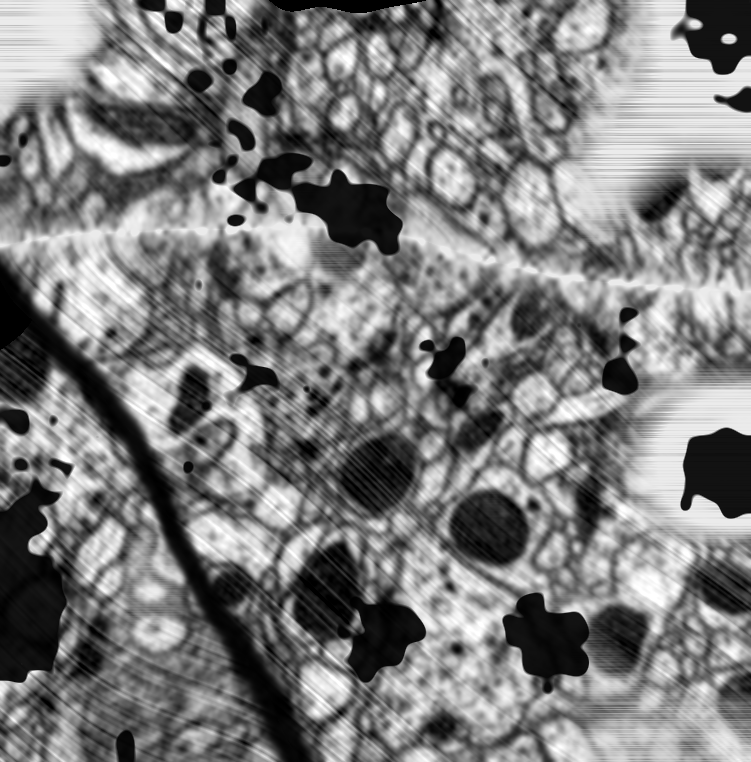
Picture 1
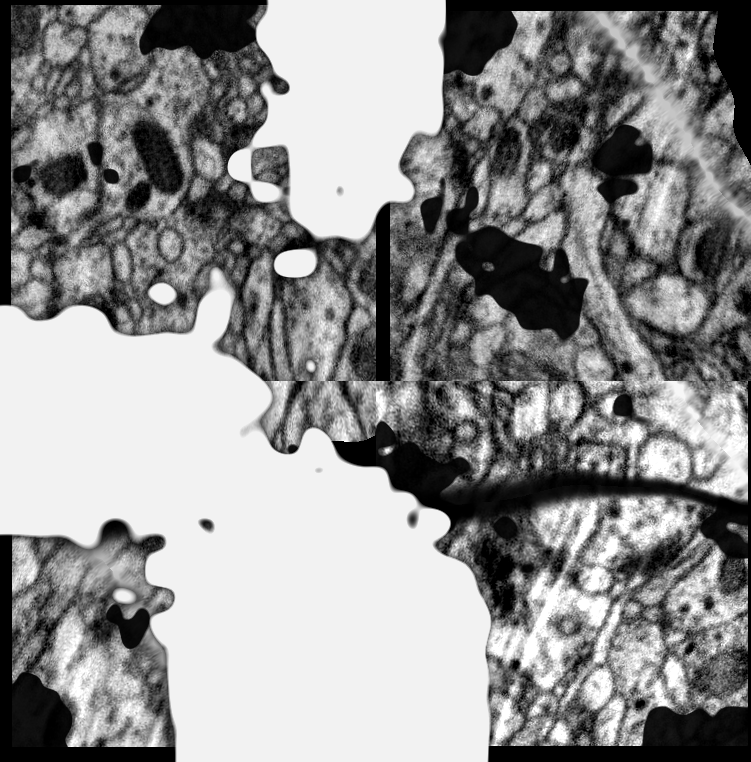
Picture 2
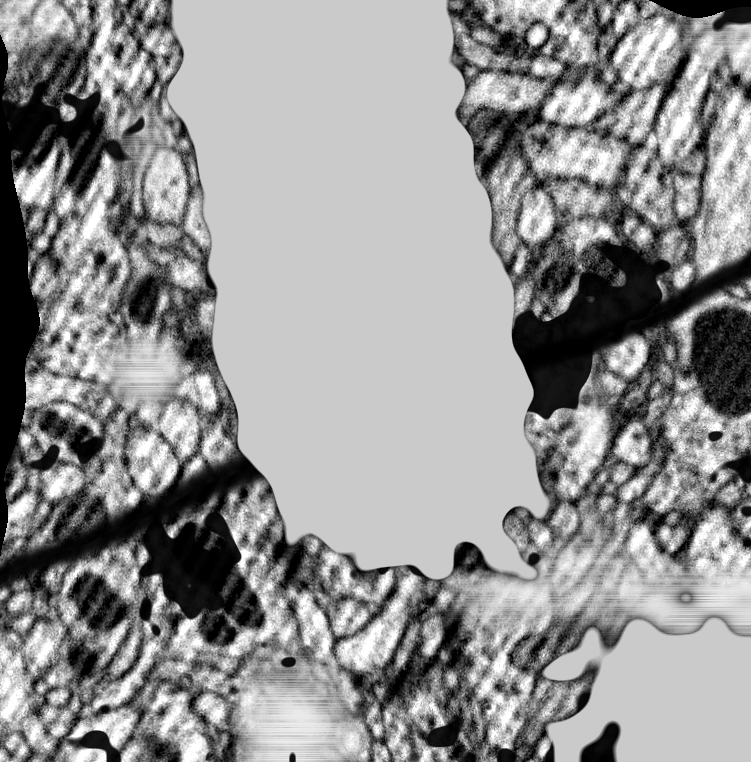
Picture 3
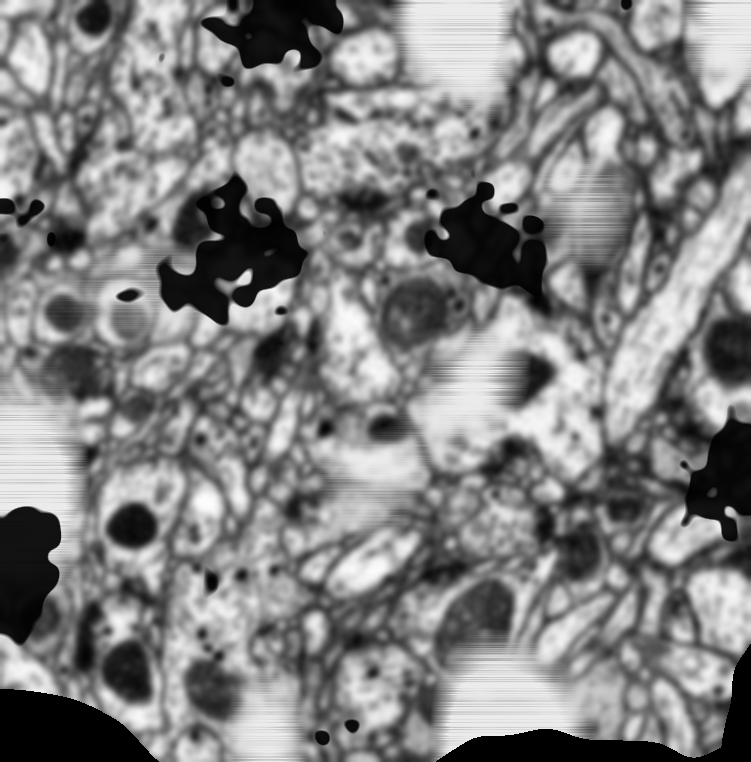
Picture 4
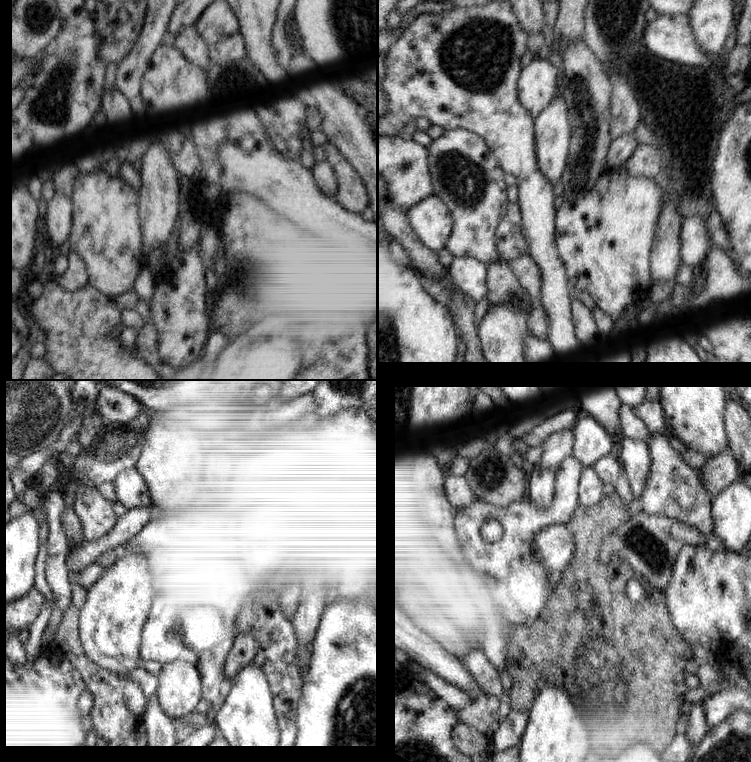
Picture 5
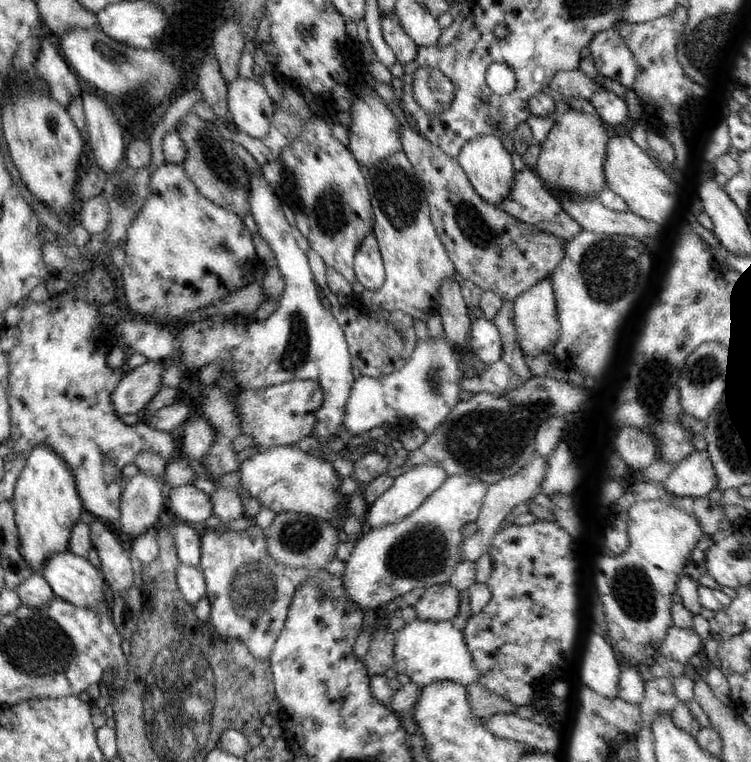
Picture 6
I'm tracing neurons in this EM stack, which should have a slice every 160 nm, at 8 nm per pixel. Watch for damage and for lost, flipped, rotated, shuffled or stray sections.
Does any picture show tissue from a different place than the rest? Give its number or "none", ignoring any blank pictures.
none

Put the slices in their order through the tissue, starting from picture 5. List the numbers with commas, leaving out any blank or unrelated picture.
5, 6, 1, 3, 2, 4

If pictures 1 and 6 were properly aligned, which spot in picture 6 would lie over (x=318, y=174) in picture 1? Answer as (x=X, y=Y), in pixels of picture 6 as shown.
(x=337, y=120)

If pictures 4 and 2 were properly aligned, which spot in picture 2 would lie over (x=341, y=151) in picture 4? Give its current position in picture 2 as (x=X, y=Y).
(x=650, y=515)

